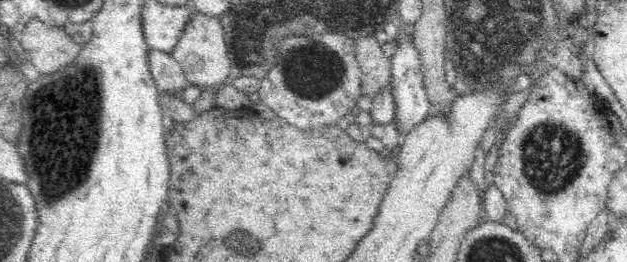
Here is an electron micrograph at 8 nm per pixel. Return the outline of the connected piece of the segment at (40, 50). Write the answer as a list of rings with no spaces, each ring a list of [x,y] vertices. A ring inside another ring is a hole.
[[[36,18],[26,23],[19,39],[28,62],[41,75],[50,75],[72,65],[83,48],[63,28],[48,25]]]

